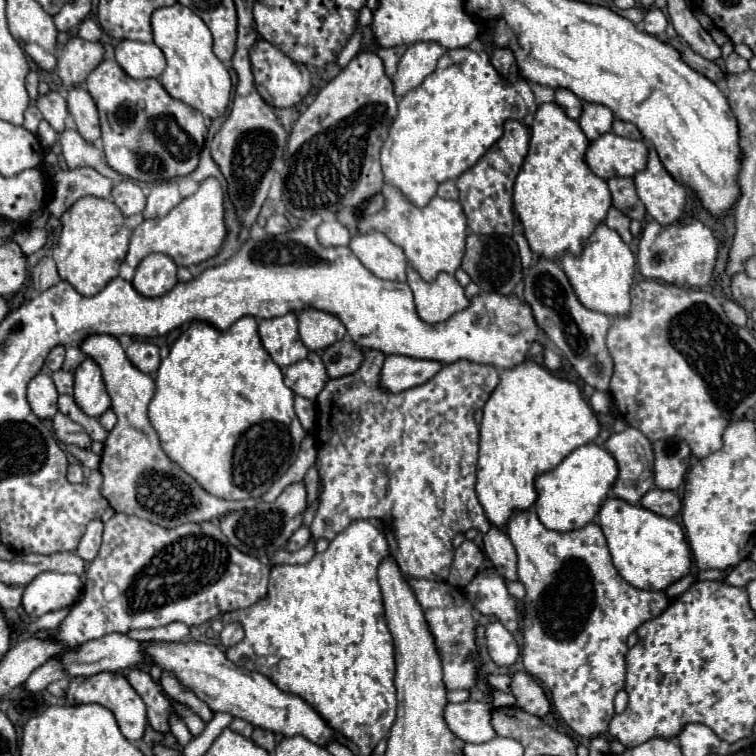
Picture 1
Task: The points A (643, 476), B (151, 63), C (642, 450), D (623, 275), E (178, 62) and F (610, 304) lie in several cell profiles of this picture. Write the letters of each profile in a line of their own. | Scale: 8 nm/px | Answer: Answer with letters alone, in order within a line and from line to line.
A C
B
D F
E

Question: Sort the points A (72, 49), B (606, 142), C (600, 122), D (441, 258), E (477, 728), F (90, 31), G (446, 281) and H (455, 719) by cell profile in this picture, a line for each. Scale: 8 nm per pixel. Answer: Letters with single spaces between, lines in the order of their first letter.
A
B
C
D
E H
F
G

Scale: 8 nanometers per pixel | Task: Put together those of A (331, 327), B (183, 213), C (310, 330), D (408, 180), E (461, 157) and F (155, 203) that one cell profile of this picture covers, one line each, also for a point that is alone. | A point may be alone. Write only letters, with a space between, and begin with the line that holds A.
A C
B
D E
F

